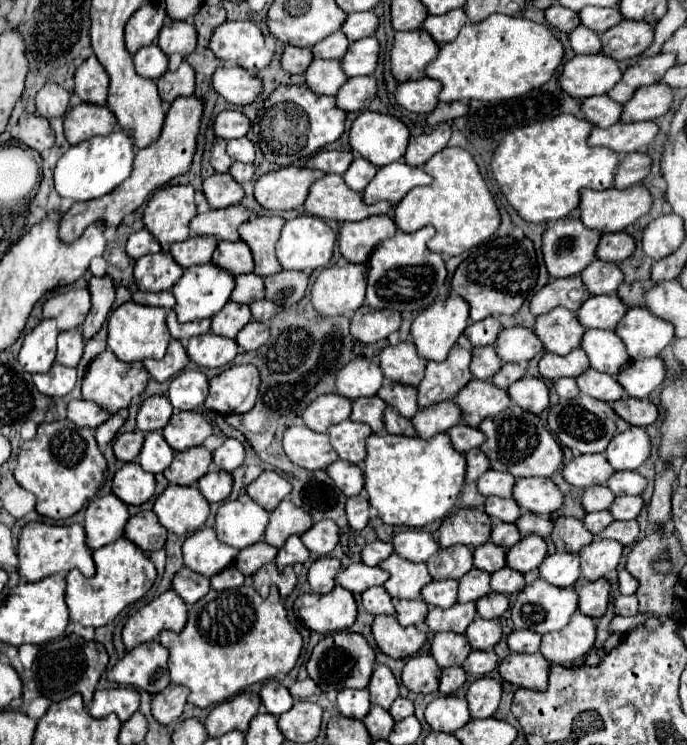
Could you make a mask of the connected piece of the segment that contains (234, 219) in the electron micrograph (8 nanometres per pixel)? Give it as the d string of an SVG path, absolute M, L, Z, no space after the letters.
M241 204L229 206L225 210L209 210L205 214L197 214L191 220L191 232L215 236L217 240L237 242L237 240L241 240L237 228L243 222L247 222L251 216L253 216L253 212Z

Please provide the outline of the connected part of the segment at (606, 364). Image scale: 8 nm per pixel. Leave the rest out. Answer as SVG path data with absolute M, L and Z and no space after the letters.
M587 330L581 348L587 352L591 368L609 376L617 376L621 372L617 368L629 364L625 344L621 344L621 338L613 330Z

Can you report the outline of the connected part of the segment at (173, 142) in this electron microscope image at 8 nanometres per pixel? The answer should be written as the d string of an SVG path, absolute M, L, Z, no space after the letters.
M195 94L179 96L179 100L175 100L171 104L169 112L165 114L165 122L163 122L159 138L155 142L151 142L149 146L145 146L143 150L139 150L129 180L125 180L125 184L121 184L121 188L115 188L113 192L109 192L109 196L103 196L101 200L89 200L89 204L73 204L63 214L61 226L59 226L61 240L65 240L65 242L77 240L83 234L83 230L89 224L93 224L95 220L103 220L105 226L117 226L123 220L123 216L135 212L147 200L149 194L163 188L175 176L187 174L193 164L195 150L197 150L197 136L199 136L199 126L201 126L201 118L203 118L203 108L205 108L203 98L199 98Z

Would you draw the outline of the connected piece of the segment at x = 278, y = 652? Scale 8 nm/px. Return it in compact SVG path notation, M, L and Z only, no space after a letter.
M243 584L231 590L211 590L197 604L189 606L189 620L183 632L161 632L159 642L169 650L169 672L171 682L181 684L191 690L189 702L199 708L209 708L221 704L235 696L245 686L255 682L273 680L279 674L287 674L297 664L297 658L303 648L303 638L297 628L289 622L287 610L281 604L279 590L273 588L267 598L261 598L251 584Z

